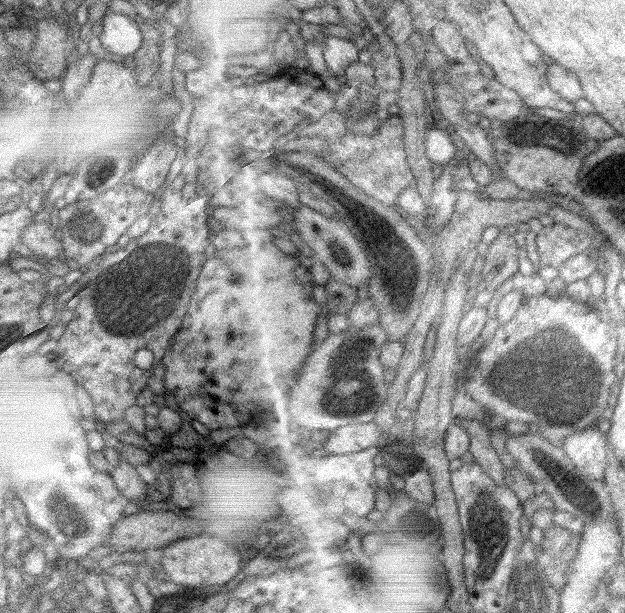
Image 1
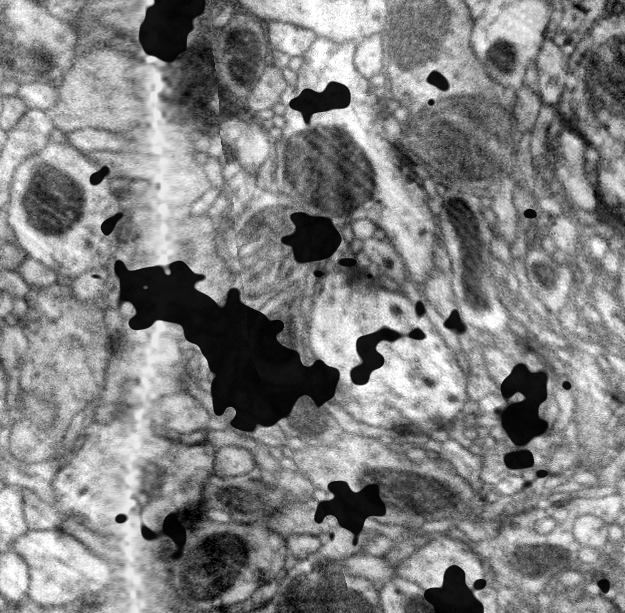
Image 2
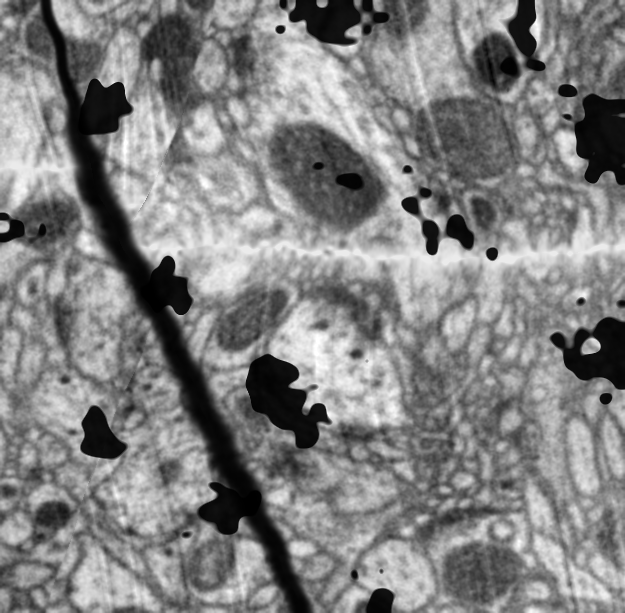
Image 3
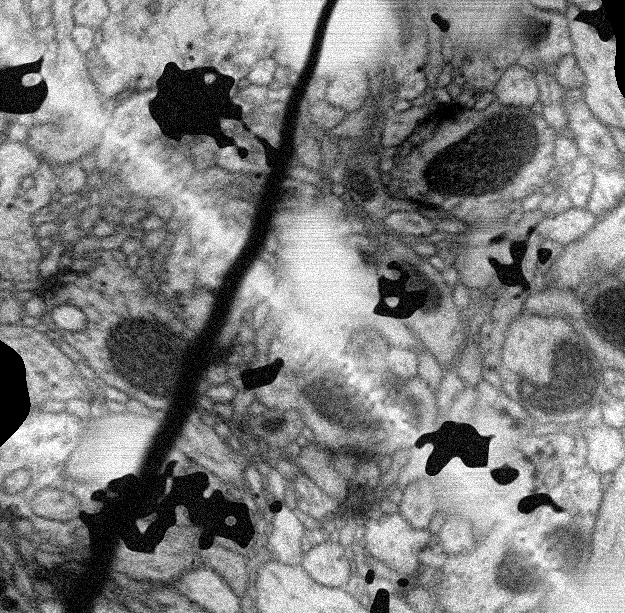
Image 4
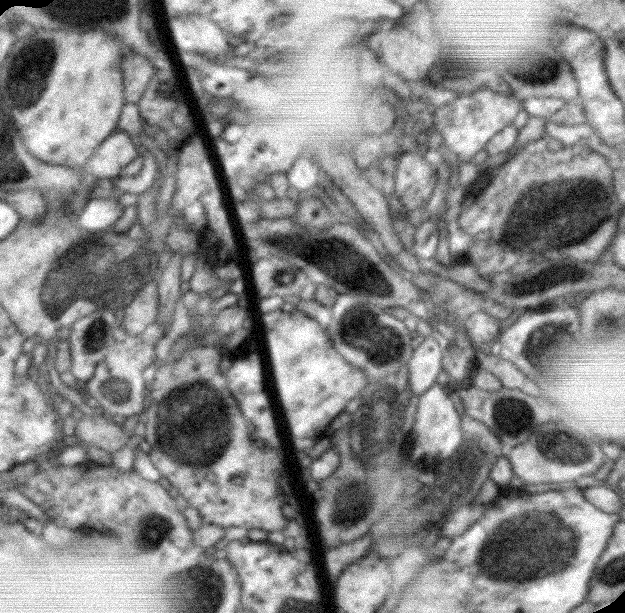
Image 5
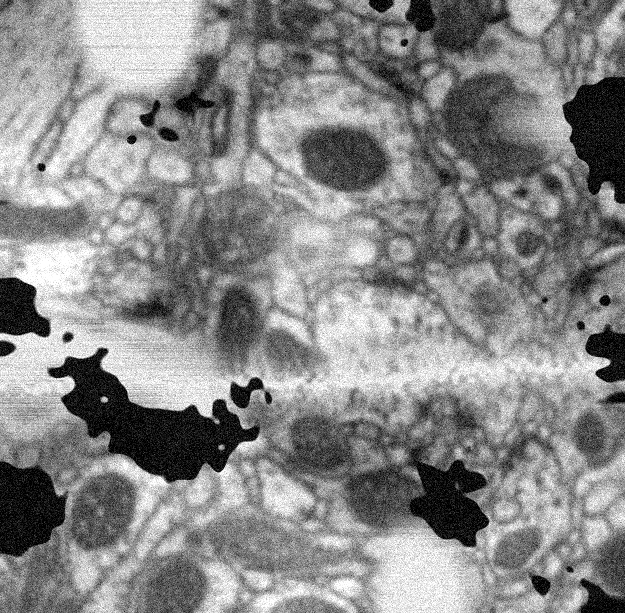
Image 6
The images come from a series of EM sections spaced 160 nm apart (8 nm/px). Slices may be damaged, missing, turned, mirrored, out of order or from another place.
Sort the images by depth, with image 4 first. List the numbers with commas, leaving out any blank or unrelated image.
4, 1, 5, 6, 2, 3

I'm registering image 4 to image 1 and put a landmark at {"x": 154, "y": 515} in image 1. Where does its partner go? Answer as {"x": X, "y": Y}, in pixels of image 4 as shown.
{"x": 95, "y": 155}

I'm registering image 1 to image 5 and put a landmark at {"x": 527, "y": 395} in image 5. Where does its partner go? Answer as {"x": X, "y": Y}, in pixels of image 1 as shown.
{"x": 446, "y": 518}

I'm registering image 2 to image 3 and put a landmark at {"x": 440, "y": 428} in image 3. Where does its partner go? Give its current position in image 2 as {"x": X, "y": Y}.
{"x": 492, "y": 430}

